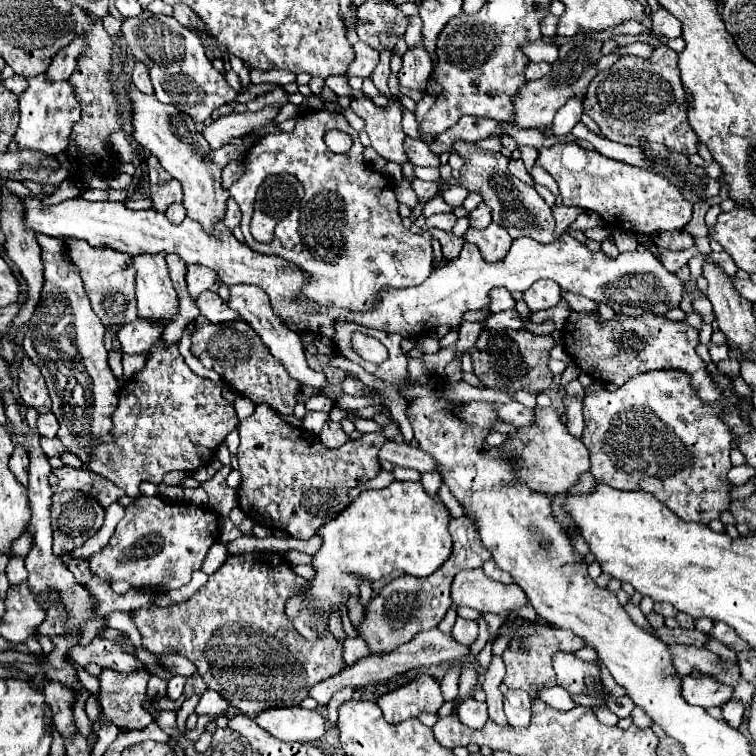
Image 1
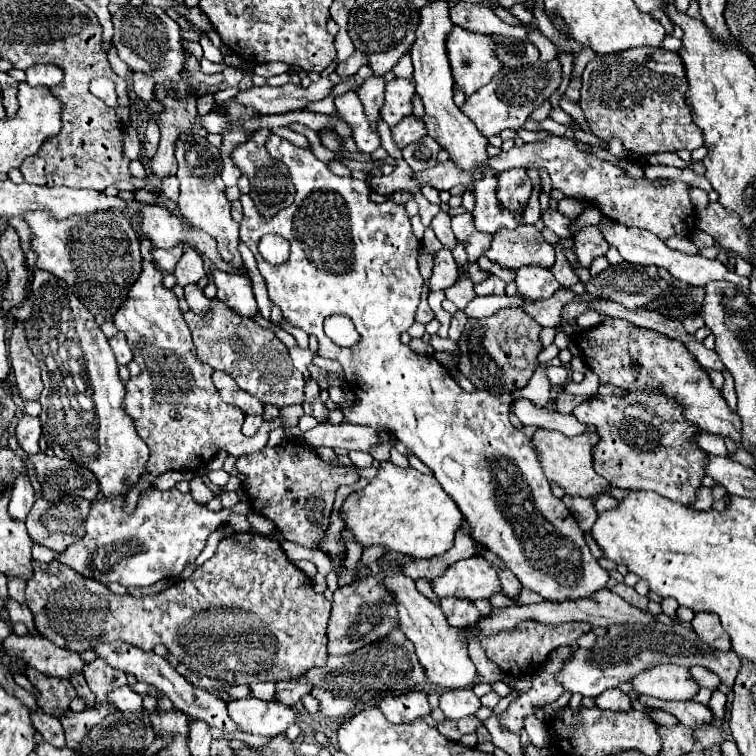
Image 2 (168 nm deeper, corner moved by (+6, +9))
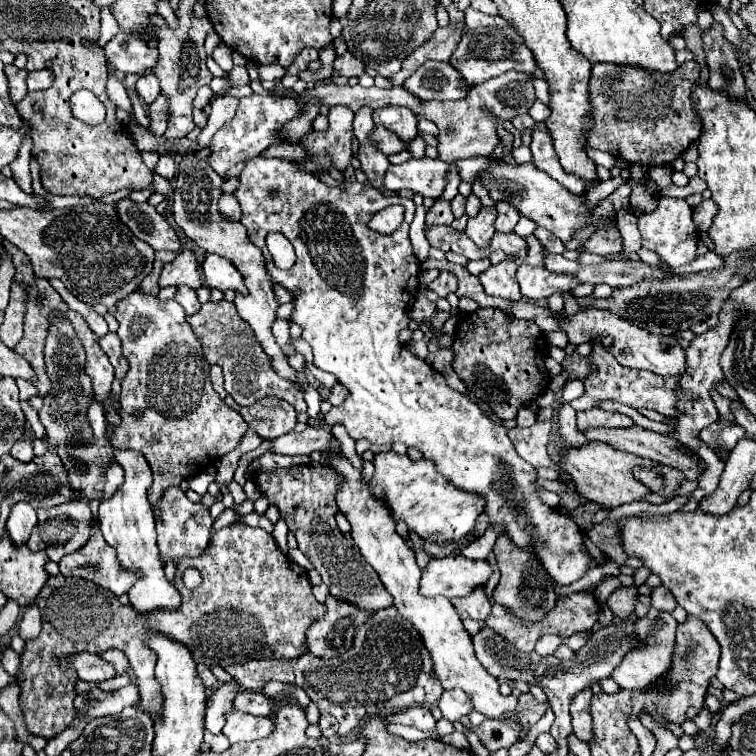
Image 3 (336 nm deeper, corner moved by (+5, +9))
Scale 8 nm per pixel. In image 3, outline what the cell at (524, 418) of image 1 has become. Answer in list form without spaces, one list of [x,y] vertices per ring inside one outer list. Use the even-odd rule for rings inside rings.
[[[639,425],[623,427],[623,429],[593,429],[585,431],[589,441],[603,441],[619,451],[629,451],[641,457],[649,457],[661,465],[679,469],[687,481],[697,481],[701,469],[695,457],[681,453],[677,447],[681,445],[675,439],[665,439],[665,435],[643,429]]]

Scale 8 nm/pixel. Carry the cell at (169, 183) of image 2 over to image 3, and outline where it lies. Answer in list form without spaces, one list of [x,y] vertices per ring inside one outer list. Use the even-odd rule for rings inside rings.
[[[161,153],[159,155],[159,163],[155,167],[155,173],[163,175],[165,179],[173,179],[173,175],[175,175],[175,159],[173,159],[171,153]]]

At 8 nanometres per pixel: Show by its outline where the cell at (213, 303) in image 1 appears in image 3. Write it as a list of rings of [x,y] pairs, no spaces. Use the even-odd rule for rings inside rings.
[[[179,285],[177,287],[177,293],[175,293],[175,301],[185,309],[187,315],[193,315],[199,311],[201,303],[197,301],[197,295],[191,287],[185,287],[185,285]]]

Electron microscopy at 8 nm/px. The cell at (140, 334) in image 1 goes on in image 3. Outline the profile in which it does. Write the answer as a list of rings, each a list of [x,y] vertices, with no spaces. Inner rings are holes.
[[[107,333],[105,337],[99,339],[99,345],[107,353],[111,365],[115,367],[115,377],[123,379],[127,373],[127,363],[121,355],[121,339],[117,339],[117,333]]]

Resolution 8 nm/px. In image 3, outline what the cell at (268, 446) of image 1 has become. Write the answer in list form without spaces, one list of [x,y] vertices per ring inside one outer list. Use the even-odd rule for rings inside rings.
[[[309,464],[274,471],[258,471],[255,481],[259,489],[271,499],[271,503],[275,503],[281,509],[281,517],[297,535],[299,549],[319,571],[323,583],[329,587],[329,593],[333,597],[339,597],[345,603],[361,607],[361,611],[377,611],[393,605],[393,597],[381,585],[377,571],[365,563],[359,551],[355,553],[353,541],[337,529],[337,481],[333,479],[333,475],[329,475],[329,469],[317,469],[316,466]]]

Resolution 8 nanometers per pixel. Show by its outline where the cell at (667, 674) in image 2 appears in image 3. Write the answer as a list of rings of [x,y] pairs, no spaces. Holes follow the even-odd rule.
[[[651,607],[649,613],[645,617],[641,617],[633,627],[635,627],[635,635],[639,639],[645,639],[645,643],[637,649],[631,649],[621,659],[621,663],[611,673],[611,679],[623,689],[645,689],[651,683],[655,683],[665,671],[669,671],[669,663],[671,663],[669,653],[673,651],[673,643],[675,643],[677,621],[673,619],[671,613],[665,613],[665,611],[659,611],[659,609]]]

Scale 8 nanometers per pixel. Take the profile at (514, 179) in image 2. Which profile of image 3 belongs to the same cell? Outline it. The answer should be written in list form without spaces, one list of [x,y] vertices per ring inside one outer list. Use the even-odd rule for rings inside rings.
[[[499,201],[497,203],[497,221],[495,221],[495,231],[497,233],[511,233],[513,227],[519,221],[519,211],[515,207],[511,207],[509,203]]]

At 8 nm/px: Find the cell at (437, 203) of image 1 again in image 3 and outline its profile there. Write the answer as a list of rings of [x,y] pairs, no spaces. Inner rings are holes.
[[[441,197],[435,201],[436,202],[426,214],[426,226],[450,225],[454,220],[450,202],[441,199]]]

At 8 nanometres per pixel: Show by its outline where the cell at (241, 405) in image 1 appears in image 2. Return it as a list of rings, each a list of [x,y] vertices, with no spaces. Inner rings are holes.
[[[246,415],[242,426],[242,433],[245,436],[252,437],[262,423],[263,419],[261,416]]]

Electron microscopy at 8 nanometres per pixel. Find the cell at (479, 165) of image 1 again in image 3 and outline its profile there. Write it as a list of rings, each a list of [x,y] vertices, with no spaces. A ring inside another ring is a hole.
[[[483,207],[479,211],[477,217],[467,221],[465,227],[465,235],[479,247],[479,249],[487,249],[491,237],[495,235],[495,209],[493,207]]]

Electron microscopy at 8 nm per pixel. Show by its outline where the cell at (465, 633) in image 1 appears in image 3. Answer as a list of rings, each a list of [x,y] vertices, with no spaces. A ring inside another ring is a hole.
[[[475,587],[475,591],[471,591],[467,597],[455,597],[451,601],[461,619],[475,619],[479,623],[485,623],[485,619],[491,613],[491,599],[485,593],[485,587]]]

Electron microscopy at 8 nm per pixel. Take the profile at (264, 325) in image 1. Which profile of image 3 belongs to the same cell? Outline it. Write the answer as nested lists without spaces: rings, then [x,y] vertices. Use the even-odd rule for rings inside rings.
[[[207,253],[205,261],[201,263],[203,277],[205,277],[205,287],[209,289],[233,289],[233,291],[245,291],[241,273],[229,263],[229,259],[219,257],[215,253]]]

